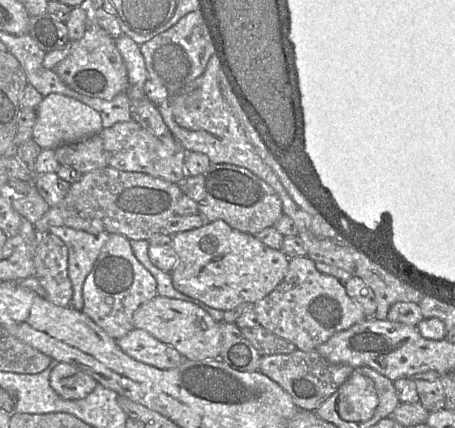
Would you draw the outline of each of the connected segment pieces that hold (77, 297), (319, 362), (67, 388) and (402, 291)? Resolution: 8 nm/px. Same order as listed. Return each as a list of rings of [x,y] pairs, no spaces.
[[[54,226],[50,232],[60,237],[68,248],[68,276],[73,287],[71,305],[82,311],[83,285],[110,233],[90,234],[67,226]]]
[[[295,349],[289,354],[262,356],[259,371],[285,390],[299,410],[315,411],[338,390],[349,377],[353,368],[348,365],[333,364],[324,359],[316,350]]]
[[[58,363],[50,374],[50,385],[65,400],[78,400],[87,397],[98,382],[67,363]]]
[[[355,253],[353,276],[361,278],[373,290],[377,305],[373,318],[377,320],[387,319],[390,307],[397,302],[418,304],[424,297],[419,291],[401,283],[360,253]]]

